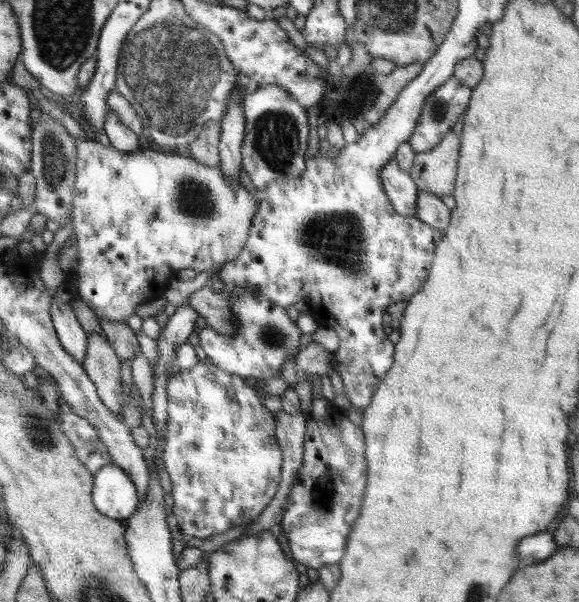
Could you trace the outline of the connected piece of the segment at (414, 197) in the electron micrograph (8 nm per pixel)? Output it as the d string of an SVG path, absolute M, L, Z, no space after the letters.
M392 160L383 166L380 178L394 210L404 216L414 215L420 190L409 171L400 170L398 163Z

